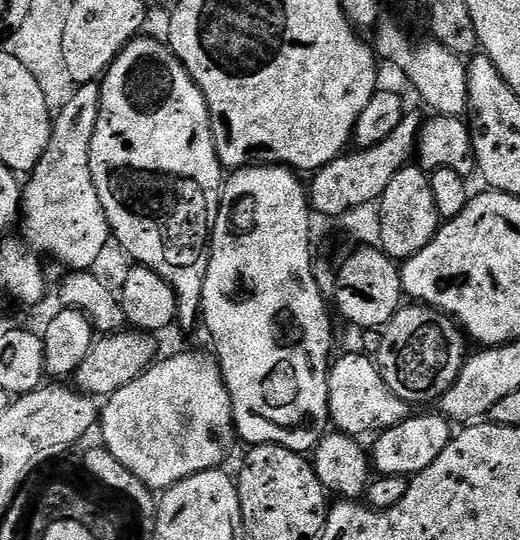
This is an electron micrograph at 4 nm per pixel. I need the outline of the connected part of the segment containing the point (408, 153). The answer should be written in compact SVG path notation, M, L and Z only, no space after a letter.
M407 111L402 117L400 126L371 148L358 148L347 151L336 157L328 166L319 168L308 180L308 199L310 207L322 216L342 217L346 211L355 210L366 203L381 201L388 182L396 178L400 169L407 167L415 159L418 147L418 136L422 132L424 116L418 112Z

